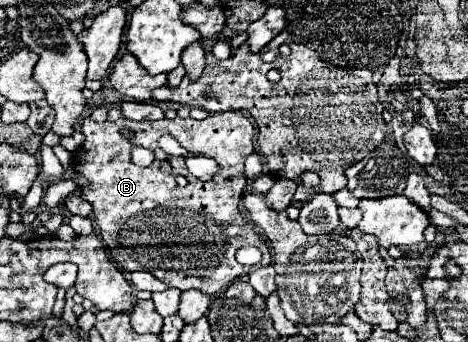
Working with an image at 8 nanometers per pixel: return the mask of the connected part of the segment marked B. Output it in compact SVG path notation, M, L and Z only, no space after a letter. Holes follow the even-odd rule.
M219 112L219 114L211 114L205 120L193 120L193 118L179 118L175 116L173 120L163 118L159 122L159 130L163 134L173 134L175 138L189 138L189 150L193 150L195 154L213 158L219 164L217 174L207 180L201 182L199 178L193 178L193 174L189 174L187 166L185 166L185 158L173 158L167 156L155 142L155 122L133 122L133 120L125 120L119 118L117 122L95 122L91 120L91 116L85 116L81 122L81 132L85 134L85 142L73 152L71 164L75 168L75 172L79 172L85 180L87 186L83 188L83 198L91 202L93 206L93 216L95 216L95 224L101 232L101 238L105 240L105 244L111 250L111 258L117 264L119 270L123 272L133 272L133 270L143 270L143 272L151 272L155 278L159 278L161 282L165 282L167 286L179 288L179 290L189 290L189 288L197 288L209 296L225 290L233 280L239 278L241 272L251 272L251 266L243 266L235 260L235 252L241 246L257 246L263 252L263 260L259 262L259 266L269 266L271 264L271 254L269 254L269 246L263 238L263 234L255 232L255 228L241 216L239 212L239 202L241 202L241 194L245 190L247 178L245 178L245 158L253 152L253 134L255 134L255 126L253 120L249 116L243 116L243 112ZM127 126L135 132L133 140L127 140L119 134L119 128ZM139 144L143 148L149 148L155 152L155 162L149 168L139 168L133 164L131 160L131 148ZM167 160L171 164L171 172L165 174L161 170L161 162ZM183 174L187 178L187 186L179 188L175 184L175 176Z

